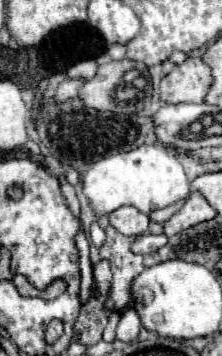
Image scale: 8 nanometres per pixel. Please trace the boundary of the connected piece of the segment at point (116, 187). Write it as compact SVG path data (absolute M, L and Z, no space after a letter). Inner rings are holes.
M142 144L134 150L110 152L98 162L90 164L82 176L82 190L90 202L94 216L100 218L110 216L110 212L122 206L134 206L146 214L166 208L188 196L190 182L176 156L166 152L160 144Z

